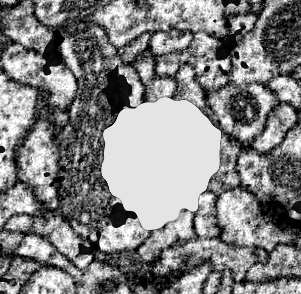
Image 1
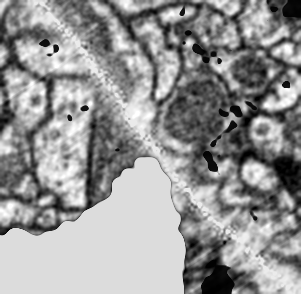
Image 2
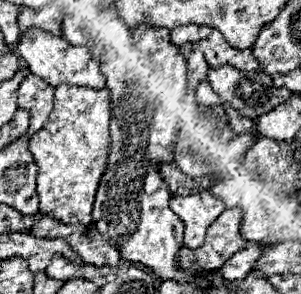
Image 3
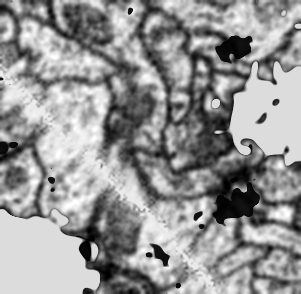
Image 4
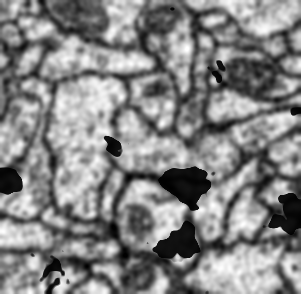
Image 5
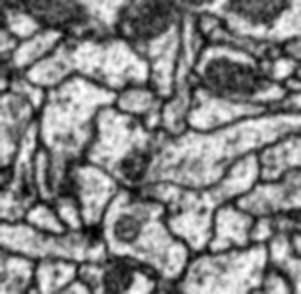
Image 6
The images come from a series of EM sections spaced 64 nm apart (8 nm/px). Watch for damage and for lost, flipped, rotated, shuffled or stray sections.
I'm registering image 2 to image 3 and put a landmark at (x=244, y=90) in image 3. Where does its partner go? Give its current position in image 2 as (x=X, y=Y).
(x=238, y=66)

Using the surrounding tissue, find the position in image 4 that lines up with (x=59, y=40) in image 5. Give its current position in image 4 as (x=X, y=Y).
(x=56, y=43)

